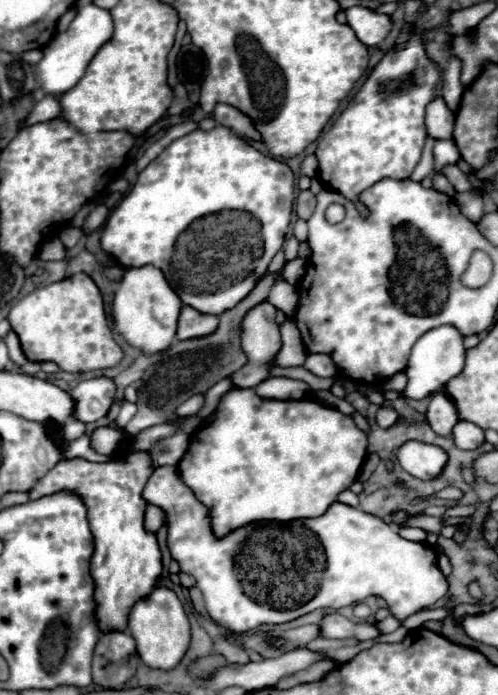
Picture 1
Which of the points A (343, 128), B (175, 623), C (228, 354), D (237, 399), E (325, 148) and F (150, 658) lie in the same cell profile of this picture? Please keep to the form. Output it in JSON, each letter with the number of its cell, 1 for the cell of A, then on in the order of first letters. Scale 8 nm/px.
{"A":1,"B":2,"C":3,"D":4,"E":1,"F":2}

